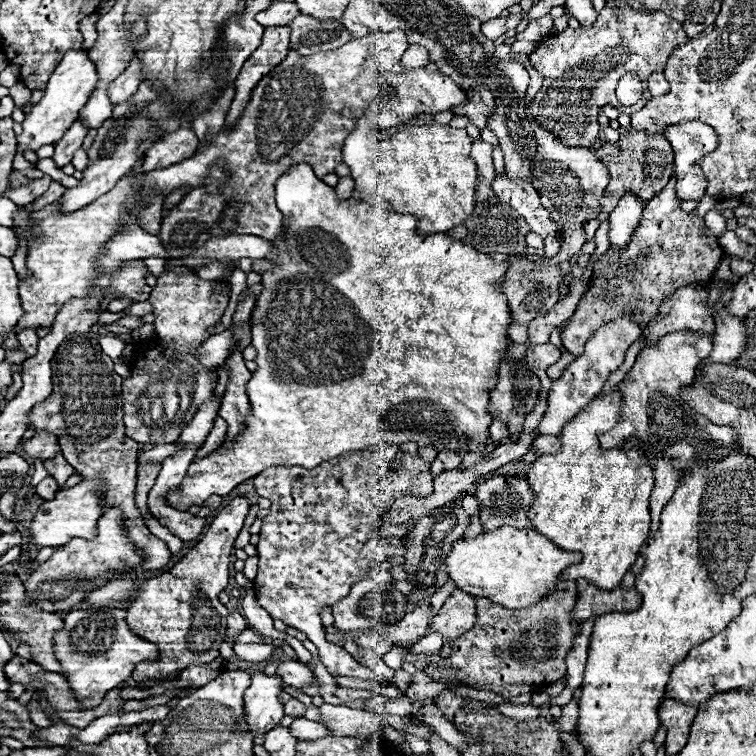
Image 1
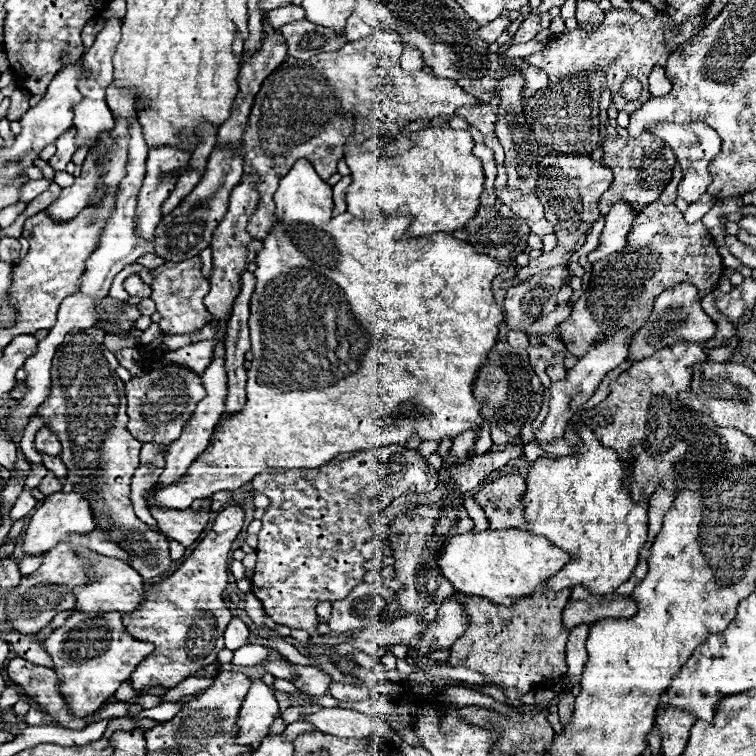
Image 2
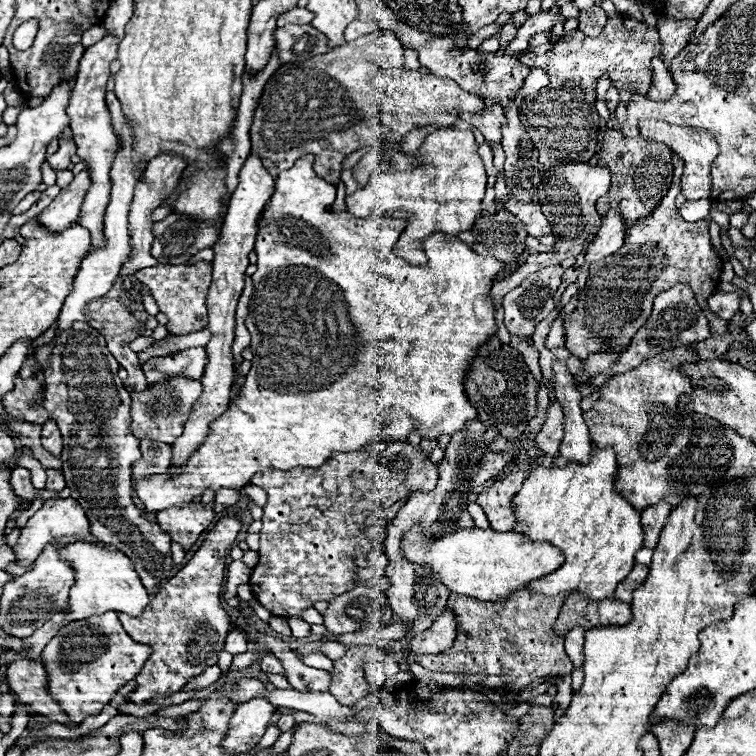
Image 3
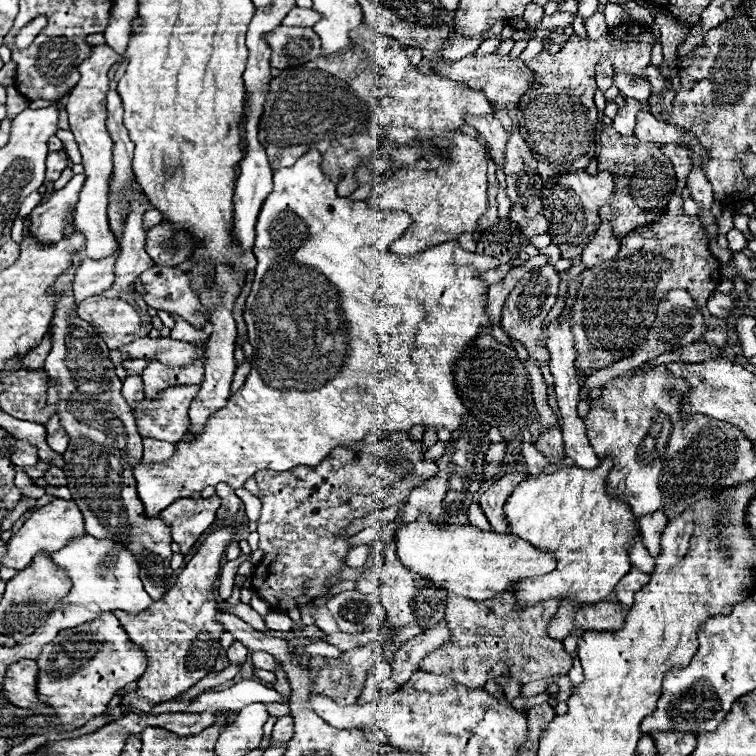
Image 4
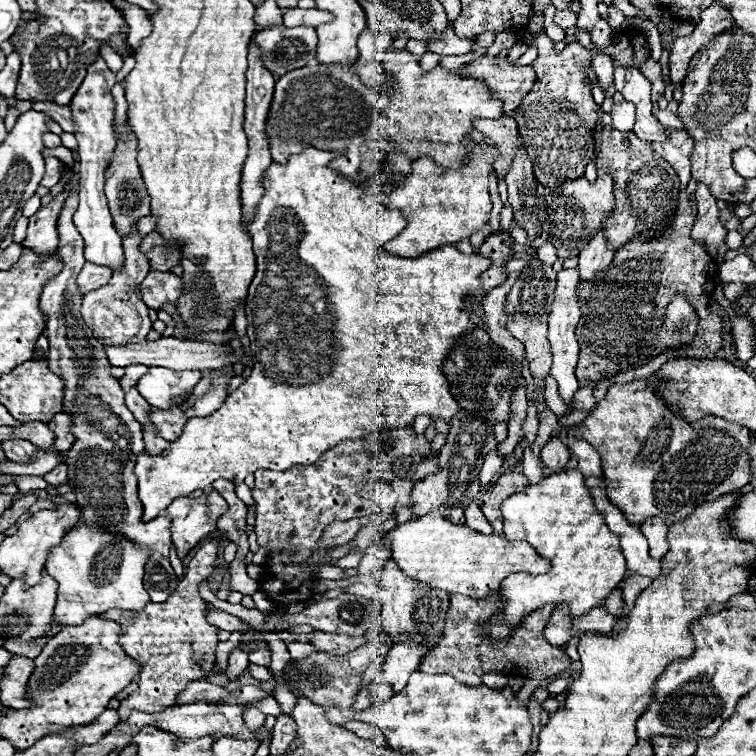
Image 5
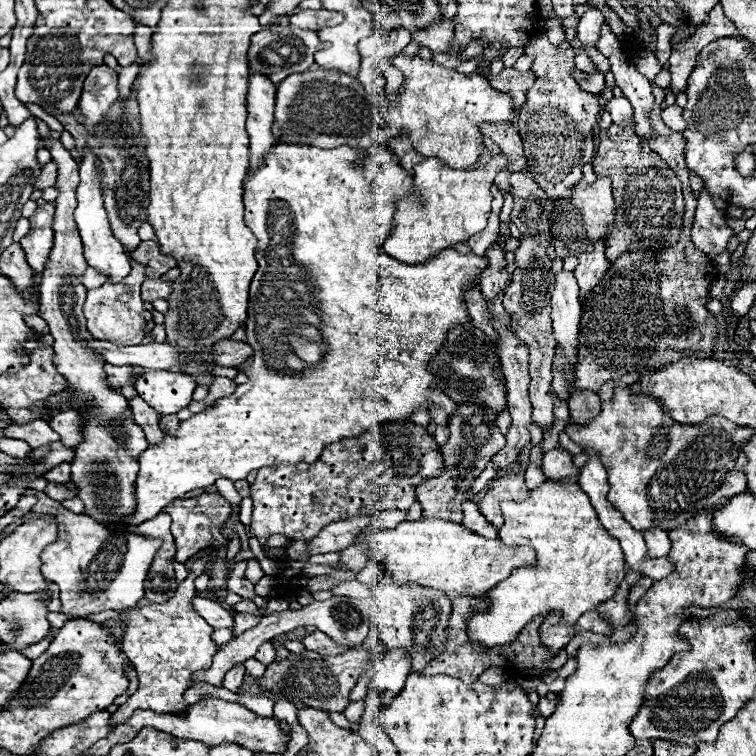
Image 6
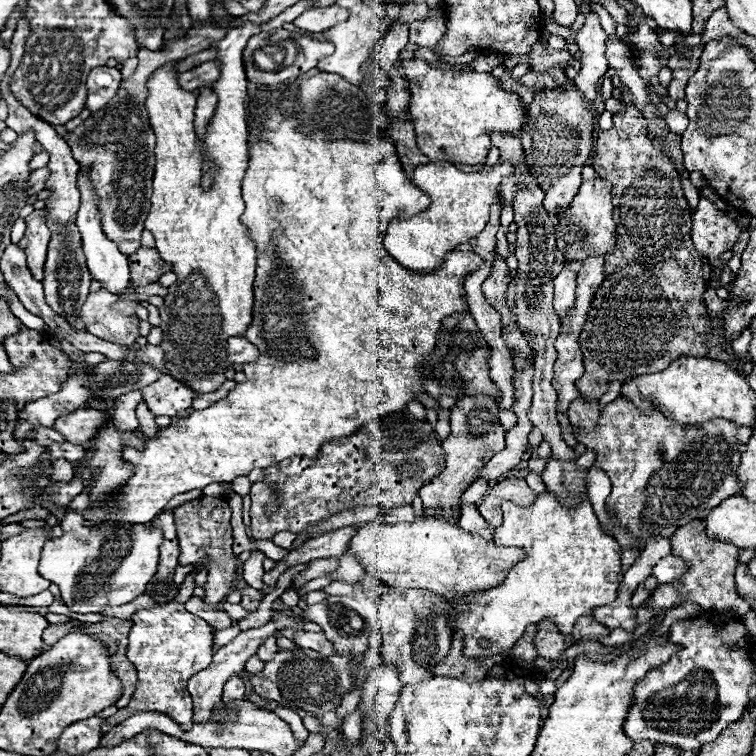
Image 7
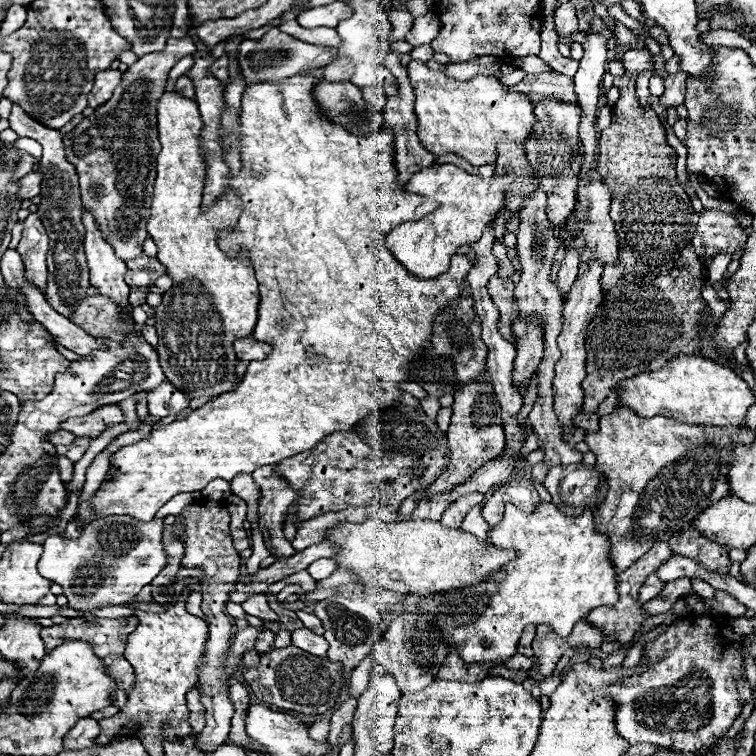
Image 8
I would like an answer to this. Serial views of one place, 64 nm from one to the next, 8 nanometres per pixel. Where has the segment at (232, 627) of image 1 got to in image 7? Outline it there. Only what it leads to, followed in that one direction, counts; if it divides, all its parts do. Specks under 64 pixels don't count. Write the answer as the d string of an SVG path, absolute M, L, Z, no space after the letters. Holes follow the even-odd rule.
M232 676L226 684L224 684L224 696L222 696L222 702L236 702L236 700L244 700L244 694L246 694L246 688L244 688L244 682L240 676Z

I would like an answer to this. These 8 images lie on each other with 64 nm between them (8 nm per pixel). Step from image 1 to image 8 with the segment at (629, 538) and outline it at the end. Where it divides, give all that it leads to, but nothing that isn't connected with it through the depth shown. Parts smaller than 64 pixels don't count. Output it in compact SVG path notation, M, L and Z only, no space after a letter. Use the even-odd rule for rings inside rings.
M542 502L534 514L526 514L512 504L506 506L504 520L490 530L488 544L496 548L512 548L516 550L516 558L502 566L498 572L490 574L488 580L482 580L472 586L448 590L448 592L432 592L428 596L420 596L420 614L430 614L434 618L434 626L442 634L444 642L450 650L458 652L464 662L504 662L516 654L516 646L522 630L528 624L546 624L560 638L566 638L574 624L584 620L590 610L598 606L608 606L618 600L616 594L616 572L612 562L608 560L608 538L594 530L592 510L578 518L564 516L554 504Z

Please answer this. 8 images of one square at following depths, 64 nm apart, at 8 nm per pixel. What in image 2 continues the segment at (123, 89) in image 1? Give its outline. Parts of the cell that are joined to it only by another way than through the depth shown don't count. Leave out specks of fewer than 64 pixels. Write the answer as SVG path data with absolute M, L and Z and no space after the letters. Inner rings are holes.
M110 84L108 90L106 90L106 102L108 102L108 108L112 110L112 114L116 118L128 118L128 116L132 116L132 110L134 110L132 104L134 104L134 100L128 98L128 96L122 96L114 84Z

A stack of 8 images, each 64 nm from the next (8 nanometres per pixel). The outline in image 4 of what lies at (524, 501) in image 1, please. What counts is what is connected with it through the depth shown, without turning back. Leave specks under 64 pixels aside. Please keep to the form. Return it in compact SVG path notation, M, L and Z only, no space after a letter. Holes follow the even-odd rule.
M512 472L502 476L500 480L496 480L478 500L482 512L486 514L488 522L492 524L492 530L498 534L506 534L506 516L502 512L504 502L508 500L508 496L514 492L514 488L524 482L528 478L526 472Z

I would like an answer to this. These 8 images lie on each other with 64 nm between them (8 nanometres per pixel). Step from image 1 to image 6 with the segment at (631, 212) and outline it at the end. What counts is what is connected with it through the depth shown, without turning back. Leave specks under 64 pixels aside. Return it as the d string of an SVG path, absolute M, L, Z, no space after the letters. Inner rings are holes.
M596 244L594 252L586 252L580 256L580 264L574 270L580 286L580 302L584 302L586 294L602 280L608 270L608 260L604 256L604 244Z

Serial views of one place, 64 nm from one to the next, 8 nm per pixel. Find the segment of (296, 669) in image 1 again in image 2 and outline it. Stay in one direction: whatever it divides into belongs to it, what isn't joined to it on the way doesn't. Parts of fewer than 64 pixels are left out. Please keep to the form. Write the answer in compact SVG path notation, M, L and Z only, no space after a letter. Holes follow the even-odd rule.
M266 660L264 668L266 668L266 672L270 672L276 678L286 678L286 680L294 678L294 672L286 660Z

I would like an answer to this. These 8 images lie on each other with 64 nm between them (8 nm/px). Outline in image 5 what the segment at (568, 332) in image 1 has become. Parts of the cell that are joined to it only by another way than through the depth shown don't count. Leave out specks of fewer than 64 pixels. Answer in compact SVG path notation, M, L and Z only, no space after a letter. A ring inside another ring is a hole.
M666 128L668 132L668 140L666 142L652 142L652 148L656 154L660 154L664 160L668 160L672 164L672 168L676 170L676 174L680 176L680 208L670 224L670 230L666 230L662 236L654 238L654 240L648 240L648 242L630 242L626 246L622 246L610 268L606 268L606 272L600 272L594 280L590 282L580 282L580 288L578 288L578 300L580 300L580 310L582 310L582 318L578 322L578 328L576 328L576 338L580 342L580 358L578 358L578 364L576 364L576 378L578 378L578 384L580 386L596 386L600 380L604 380L606 376L616 376L620 372L628 372L632 368L640 368L642 364L646 364L648 360L652 360L654 356L660 356L664 352L656 352L656 354L648 354L648 346L654 346L656 338L658 338L658 330L664 322L664 316L666 316L666 306L668 302L672 300L672 296L678 292L682 294L690 304L692 308L696 310L698 314L698 332L696 336L692 338L692 342L684 344L678 348L680 356L692 356L692 358L718 358L716 352L722 348L722 318L720 316L714 316L710 314L708 310L708 302L710 302L710 296L718 284L718 268L716 268L716 262L714 258L700 246L696 244L692 238L690 238L690 230L692 230L692 222L694 222L694 216L696 216L696 206L692 204L690 206L690 198L686 194L686 184L690 180L690 152L692 152L692 138L684 132L684 130L672 130L672 128Z

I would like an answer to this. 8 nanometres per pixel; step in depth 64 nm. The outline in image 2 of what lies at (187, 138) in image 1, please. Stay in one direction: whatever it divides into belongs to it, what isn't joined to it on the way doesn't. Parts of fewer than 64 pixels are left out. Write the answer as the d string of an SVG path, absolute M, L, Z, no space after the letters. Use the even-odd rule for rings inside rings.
M160 146L148 152L148 160L146 160L146 176L138 194L138 206L136 206L136 214L134 214L134 226L136 226L136 234L142 240L154 240L154 230L158 226L160 216L160 206L162 202L172 194L172 190L176 188L176 174L178 170L186 168L190 162L190 152L180 150L180 148L172 148L172 146Z

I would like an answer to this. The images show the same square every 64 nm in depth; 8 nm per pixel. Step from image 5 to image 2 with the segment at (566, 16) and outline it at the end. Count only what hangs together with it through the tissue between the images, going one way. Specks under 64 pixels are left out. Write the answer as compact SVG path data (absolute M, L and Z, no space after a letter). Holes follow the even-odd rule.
M549 13L530 15L525 19L517 30L511 45L525 43L535 38L536 34L548 29L552 18Z

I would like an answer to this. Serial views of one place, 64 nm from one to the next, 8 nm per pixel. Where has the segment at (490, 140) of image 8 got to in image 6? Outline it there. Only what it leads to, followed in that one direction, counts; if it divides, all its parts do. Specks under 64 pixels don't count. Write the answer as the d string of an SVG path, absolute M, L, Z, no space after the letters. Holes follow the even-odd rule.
M402 54L394 56L390 62L404 74L398 102L366 94L356 78L336 70L316 68L288 76L280 82L276 92L272 132L298 144L312 144L320 148L348 144L360 150L370 148L372 144L388 144L396 136L408 136L412 142L420 144L418 152L422 152L422 156L440 158L452 168L468 168L478 162L484 152L480 124L516 124L518 116L512 106L512 98L494 90L478 72L460 74L456 70L424 62L418 56L408 58Z

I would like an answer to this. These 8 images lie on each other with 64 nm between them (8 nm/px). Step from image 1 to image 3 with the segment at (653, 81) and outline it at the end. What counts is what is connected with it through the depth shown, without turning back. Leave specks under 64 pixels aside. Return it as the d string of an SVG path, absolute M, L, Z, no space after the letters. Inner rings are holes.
M658 56L652 62L652 68L654 68L654 84L652 84L646 98L654 100L654 102L666 102L676 92L676 84L674 84L670 72L666 70L666 66Z

